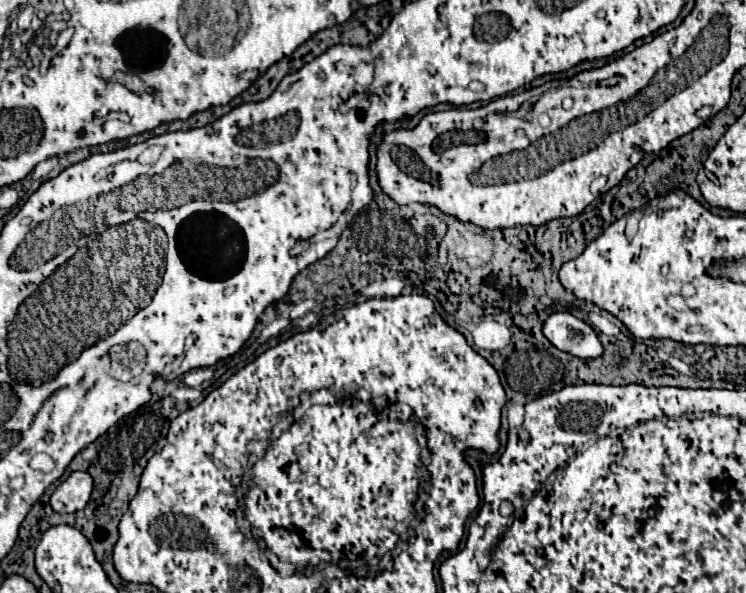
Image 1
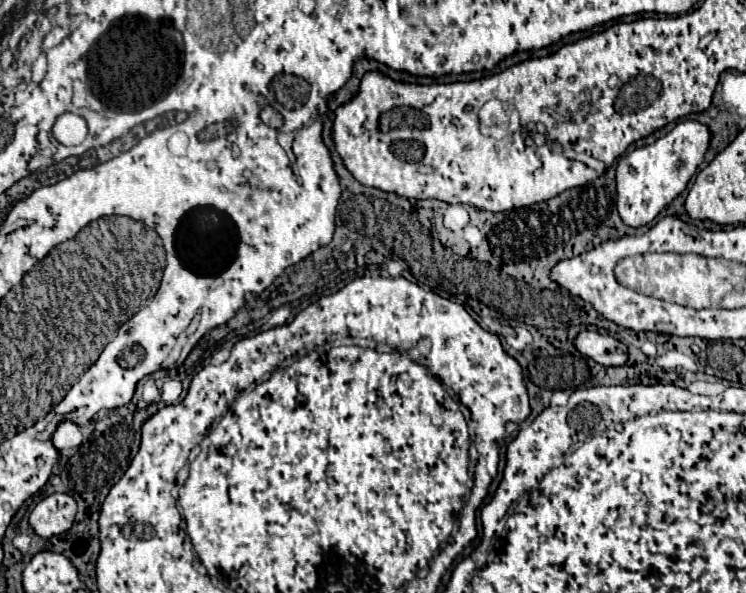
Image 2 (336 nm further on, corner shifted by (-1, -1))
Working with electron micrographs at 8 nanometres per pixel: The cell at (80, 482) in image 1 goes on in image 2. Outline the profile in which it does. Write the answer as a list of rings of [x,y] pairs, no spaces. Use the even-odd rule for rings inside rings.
[[[54,493],[42,499],[30,513],[30,527],[44,539],[68,531],[74,523],[78,505],[66,493]]]

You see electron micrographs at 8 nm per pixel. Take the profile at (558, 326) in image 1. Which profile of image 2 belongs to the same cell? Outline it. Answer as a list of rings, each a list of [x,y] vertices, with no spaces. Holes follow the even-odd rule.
[[[580,331],[574,337],[574,347],[582,355],[586,355],[586,357],[590,357],[596,363],[606,365],[606,367],[624,365],[628,359],[628,353],[626,353],[628,349],[624,343],[616,341],[610,335],[600,335],[596,331]]]

